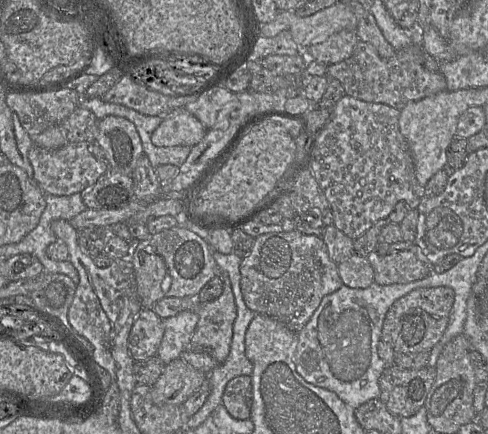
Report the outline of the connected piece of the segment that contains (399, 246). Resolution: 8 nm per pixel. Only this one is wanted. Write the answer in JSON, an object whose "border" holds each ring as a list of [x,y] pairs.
{"border":[[[413,242],[378,243],[367,255],[374,270],[374,282],[380,285],[406,284],[421,280],[433,266]]]}

